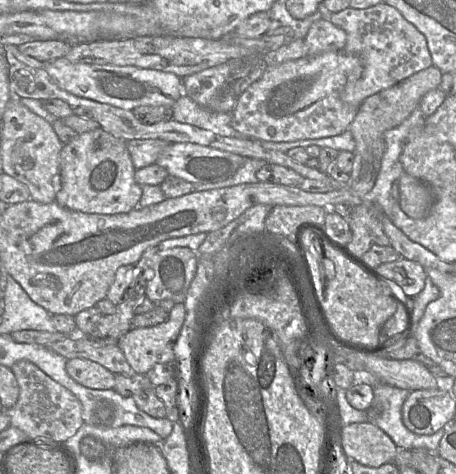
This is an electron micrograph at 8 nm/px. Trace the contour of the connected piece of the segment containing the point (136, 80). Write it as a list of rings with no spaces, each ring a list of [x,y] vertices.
[[[65,56],[44,63],[51,79],[63,90],[82,98],[109,104],[125,110],[139,106],[170,106],[183,94],[182,79],[169,72],[136,66],[72,63]]]

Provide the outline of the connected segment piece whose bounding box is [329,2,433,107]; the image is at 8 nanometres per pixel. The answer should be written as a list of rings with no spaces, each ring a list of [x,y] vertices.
[[[384,2],[365,9],[349,7],[331,13],[329,20],[346,32],[343,51],[358,56],[363,65],[361,77],[348,81],[340,95],[351,106],[360,107],[366,98],[433,65],[425,36],[396,8]]]

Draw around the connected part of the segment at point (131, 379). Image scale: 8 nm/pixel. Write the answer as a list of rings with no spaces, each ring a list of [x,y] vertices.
[[[115,374],[113,389],[153,418],[166,418],[164,403],[156,396],[155,386],[145,374],[126,376]]]

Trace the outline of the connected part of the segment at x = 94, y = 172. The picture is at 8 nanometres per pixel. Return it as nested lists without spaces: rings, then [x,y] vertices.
[[[96,128],[78,134],[62,147],[59,157],[61,189],[55,202],[68,210],[115,215],[128,213],[138,206],[142,188],[135,179],[133,165],[126,141],[116,138],[103,129]]]

